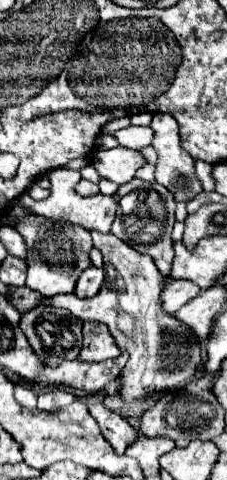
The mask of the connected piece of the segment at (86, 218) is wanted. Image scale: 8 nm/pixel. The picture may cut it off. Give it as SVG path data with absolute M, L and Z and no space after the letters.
M59 167L52 169L50 173L46 173L50 183L52 183L52 189L50 189L50 197L42 199L42 201L34 201L28 193L24 193L20 197L20 205L36 215L42 215L42 217L48 217L48 219L66 219L66 221L72 221L72 223L78 223L78 225L84 225L86 229L94 231L98 229L100 233L110 233L110 225L114 221L114 215L116 215L116 201L114 197L106 197L102 193L94 195L94 197L80 197L76 195L74 187L76 185L76 178L81 178L78 171L66 169L65 167Z

